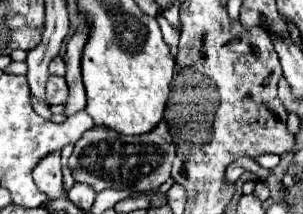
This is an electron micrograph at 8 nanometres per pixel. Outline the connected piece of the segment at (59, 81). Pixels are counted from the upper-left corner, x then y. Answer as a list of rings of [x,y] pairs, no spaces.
[[[50,76],[46,82],[46,100],[48,104],[64,104],[68,98],[68,86],[62,76]]]

